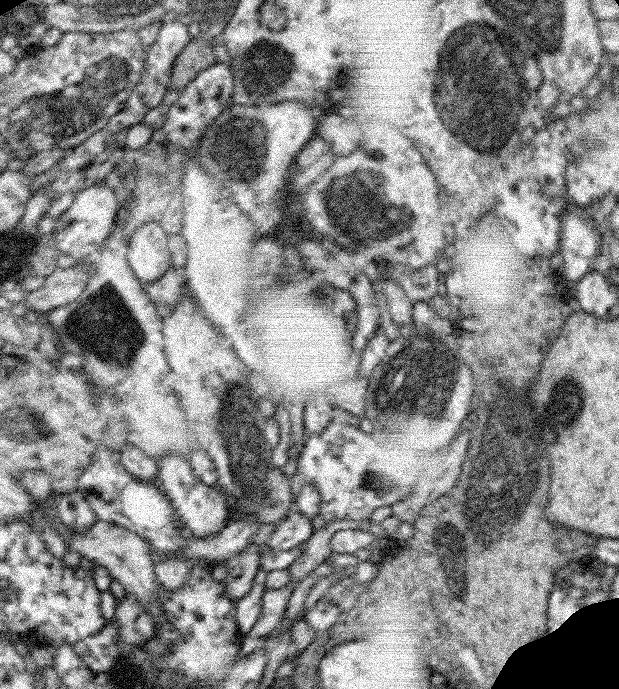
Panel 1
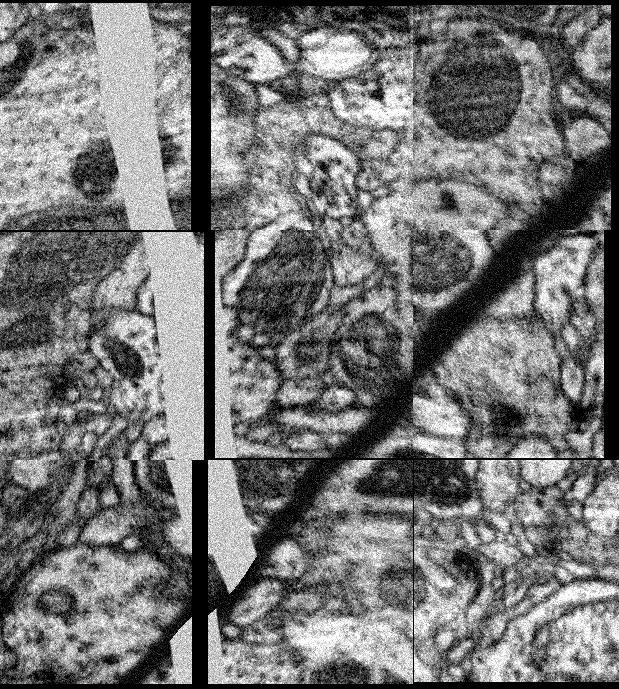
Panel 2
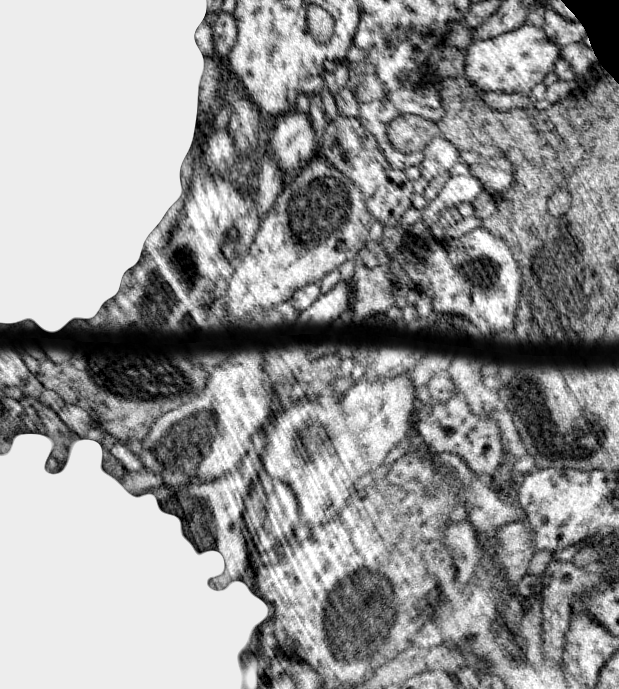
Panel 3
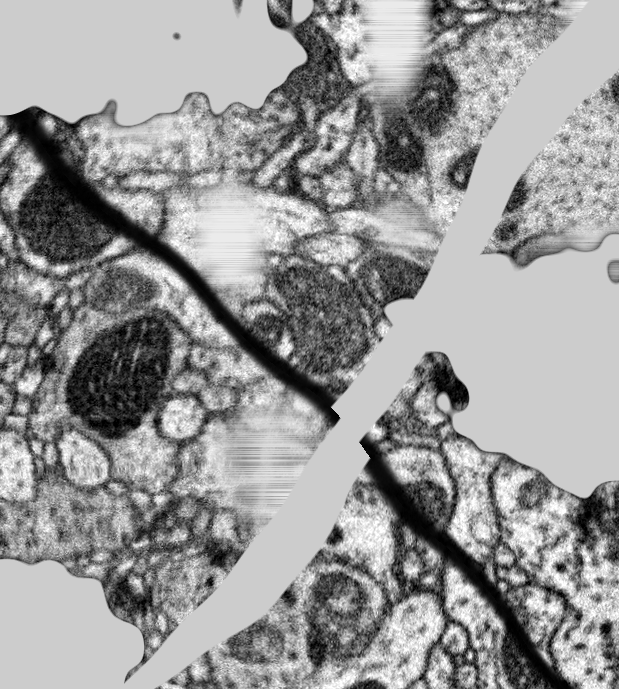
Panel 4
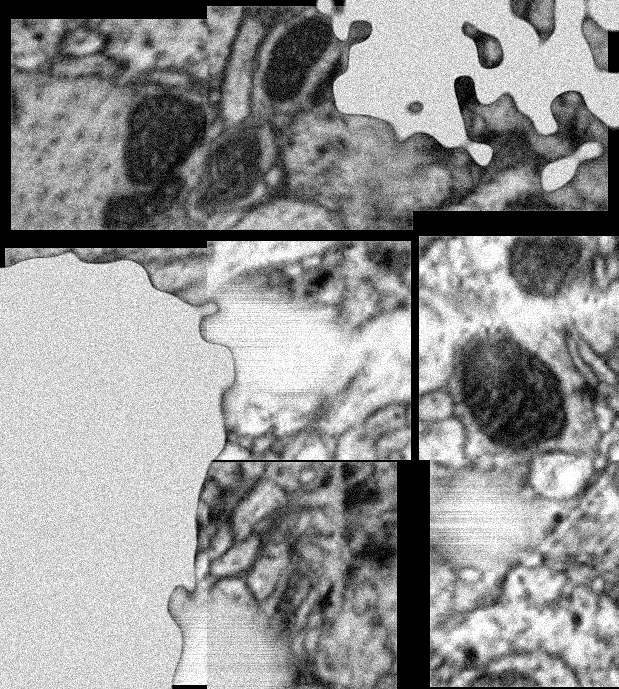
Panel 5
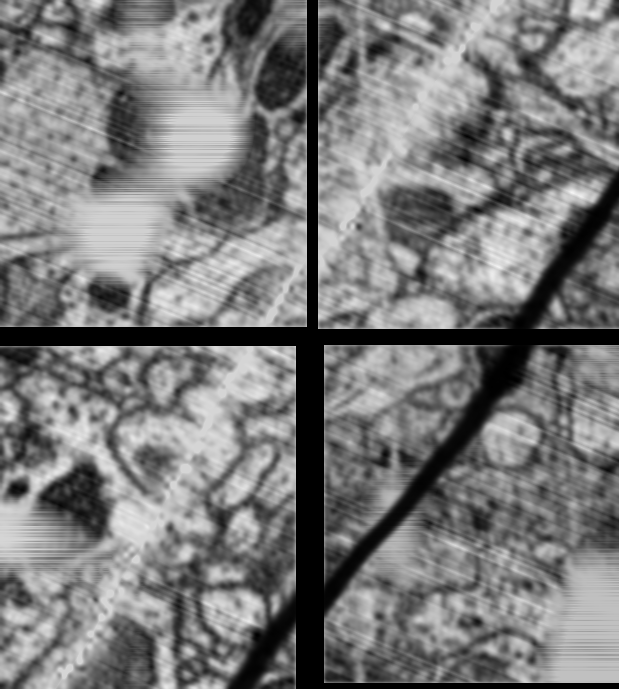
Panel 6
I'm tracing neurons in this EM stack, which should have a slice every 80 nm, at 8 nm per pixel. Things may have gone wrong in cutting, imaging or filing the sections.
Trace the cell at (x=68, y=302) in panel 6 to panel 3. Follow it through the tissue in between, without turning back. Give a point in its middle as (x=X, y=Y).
(x=482, y=276)

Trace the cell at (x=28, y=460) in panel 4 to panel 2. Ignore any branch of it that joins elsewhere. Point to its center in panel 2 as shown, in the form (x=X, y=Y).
(x=606, y=508)

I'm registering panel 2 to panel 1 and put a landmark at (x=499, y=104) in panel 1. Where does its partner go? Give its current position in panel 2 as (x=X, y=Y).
(x=456, y=75)

